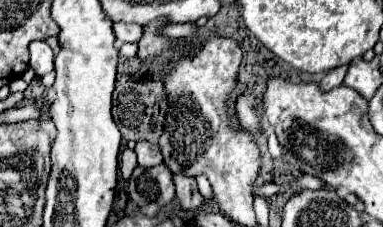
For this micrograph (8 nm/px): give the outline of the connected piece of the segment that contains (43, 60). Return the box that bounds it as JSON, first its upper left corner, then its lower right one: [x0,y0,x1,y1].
[30,41,54,77]

